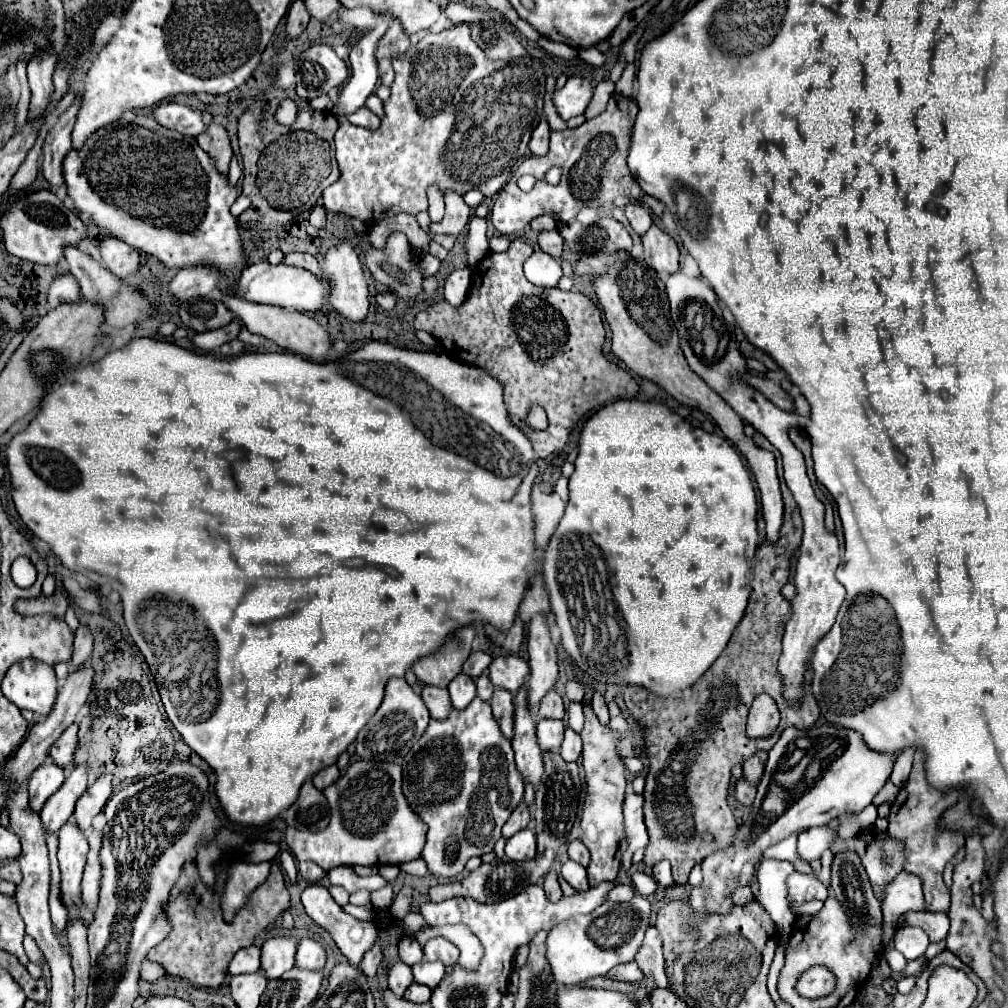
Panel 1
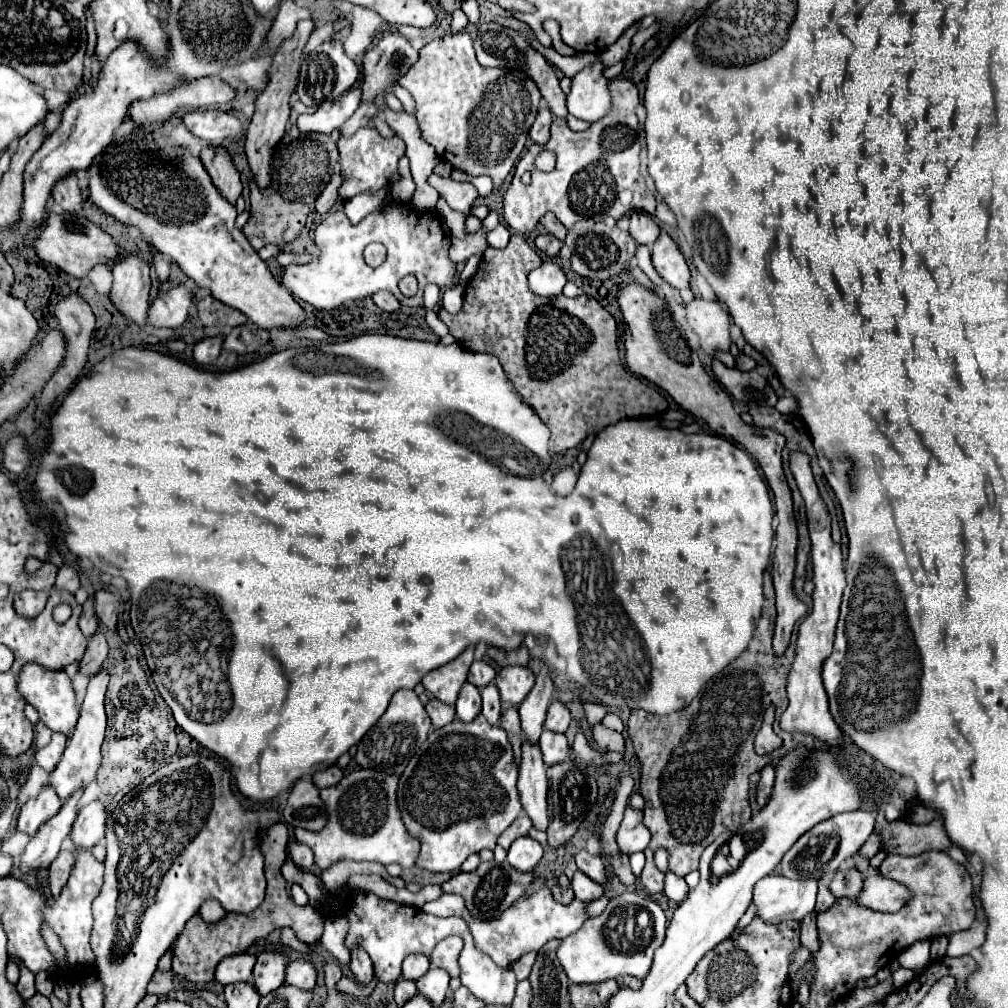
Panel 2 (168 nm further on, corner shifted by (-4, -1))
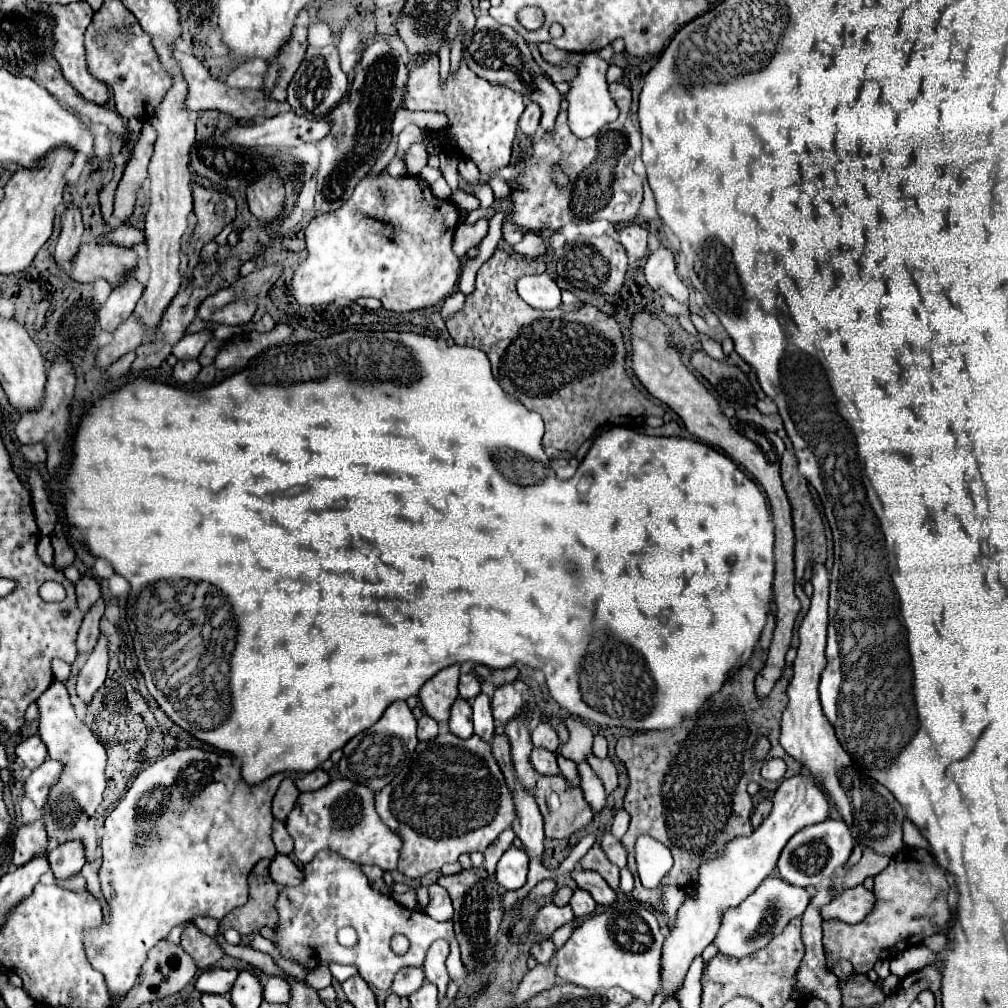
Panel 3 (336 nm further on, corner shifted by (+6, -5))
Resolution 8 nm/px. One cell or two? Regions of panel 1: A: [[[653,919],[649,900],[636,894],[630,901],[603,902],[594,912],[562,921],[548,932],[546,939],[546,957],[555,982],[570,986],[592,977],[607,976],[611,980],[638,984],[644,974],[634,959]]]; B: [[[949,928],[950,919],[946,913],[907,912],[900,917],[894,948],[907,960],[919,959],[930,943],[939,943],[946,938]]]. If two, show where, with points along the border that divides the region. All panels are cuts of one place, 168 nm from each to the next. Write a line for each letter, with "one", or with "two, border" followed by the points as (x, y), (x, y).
A: two, border (633, 961), (619, 963), (605, 975)
B: two, border (899, 925), (906, 923), (918, 926), (927, 935), (930, 942)

